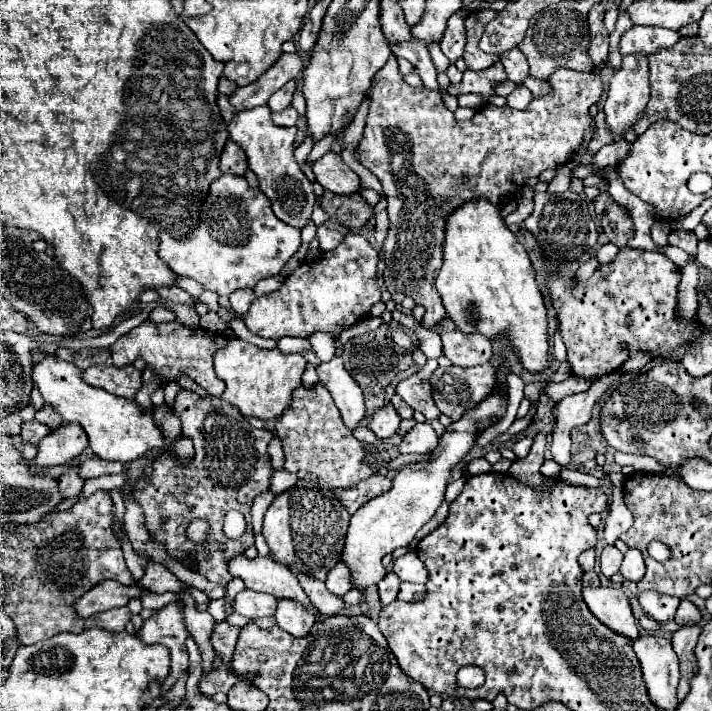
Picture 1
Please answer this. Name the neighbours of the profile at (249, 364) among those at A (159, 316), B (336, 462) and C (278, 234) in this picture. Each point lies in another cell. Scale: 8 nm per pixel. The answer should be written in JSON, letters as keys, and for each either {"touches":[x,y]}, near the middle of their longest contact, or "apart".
{"A":"apart","B":{"touches":[289,405]},"C":"apart"}

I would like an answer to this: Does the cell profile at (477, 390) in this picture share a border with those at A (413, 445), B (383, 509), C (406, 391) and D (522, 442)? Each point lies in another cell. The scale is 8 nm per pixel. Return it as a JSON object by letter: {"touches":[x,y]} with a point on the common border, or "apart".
{"A":"apart","B":{"touches":[482,398]},"C":{"touches":[431,385]},"D":"apart"}

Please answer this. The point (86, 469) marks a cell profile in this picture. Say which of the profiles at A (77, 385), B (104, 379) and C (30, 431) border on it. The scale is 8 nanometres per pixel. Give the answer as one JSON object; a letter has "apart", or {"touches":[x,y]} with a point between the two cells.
{"A":{"touches":[109,459]},"B":"apart","C":"apart"}

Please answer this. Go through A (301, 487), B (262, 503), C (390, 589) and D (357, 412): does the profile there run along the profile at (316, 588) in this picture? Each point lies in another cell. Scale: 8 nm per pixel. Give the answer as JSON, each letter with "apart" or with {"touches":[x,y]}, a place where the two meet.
{"A":{"touches":[311,577]},"B":"apart","C":"apart","D":"apart"}

